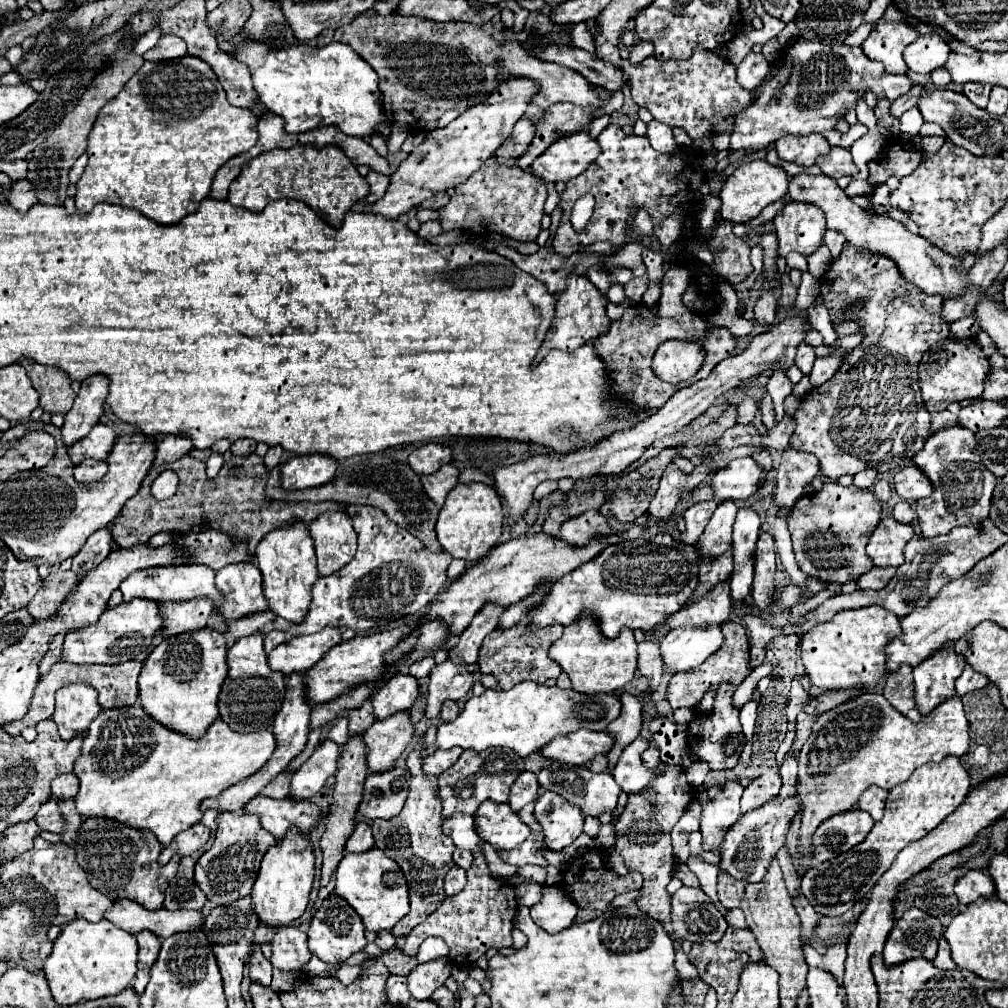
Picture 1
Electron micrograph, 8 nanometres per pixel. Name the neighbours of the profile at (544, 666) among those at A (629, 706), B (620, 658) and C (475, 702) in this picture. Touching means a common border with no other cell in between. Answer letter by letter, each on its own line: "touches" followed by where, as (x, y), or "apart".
A: apart
B: touches (549, 648)
C: touches (522, 681)

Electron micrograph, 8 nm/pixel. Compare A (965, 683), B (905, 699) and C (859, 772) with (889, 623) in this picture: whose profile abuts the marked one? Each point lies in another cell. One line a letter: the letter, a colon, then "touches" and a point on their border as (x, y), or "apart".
A: apart
B: touches (883, 681)
C: touches (869, 691)

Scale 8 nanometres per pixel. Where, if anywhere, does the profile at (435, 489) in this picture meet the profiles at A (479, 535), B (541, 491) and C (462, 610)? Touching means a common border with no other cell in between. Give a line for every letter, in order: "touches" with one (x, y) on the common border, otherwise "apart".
A: touches (447, 494)
B: apart
C: apart

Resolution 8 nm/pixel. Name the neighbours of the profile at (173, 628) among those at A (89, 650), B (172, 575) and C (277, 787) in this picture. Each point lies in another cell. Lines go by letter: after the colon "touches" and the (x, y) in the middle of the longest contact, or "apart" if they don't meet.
A: touches (160, 616)
B: touches (191, 599)
C: apart

